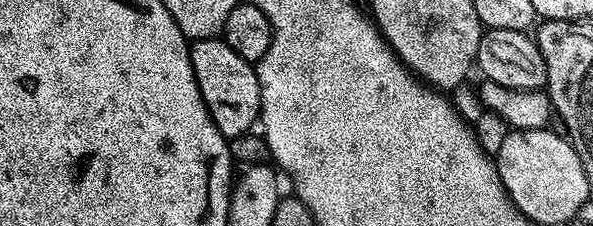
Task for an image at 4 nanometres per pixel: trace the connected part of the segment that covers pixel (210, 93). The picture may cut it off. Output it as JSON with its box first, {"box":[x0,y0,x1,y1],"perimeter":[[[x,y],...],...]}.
{"box":[190,37,259,141],"perimeter":[[[199,37],[190,44],[191,64],[197,77],[197,85],[201,89],[201,97],[217,125],[217,129],[229,141],[235,141],[251,126],[259,123],[259,73],[252,64],[245,60],[221,37]]]}

